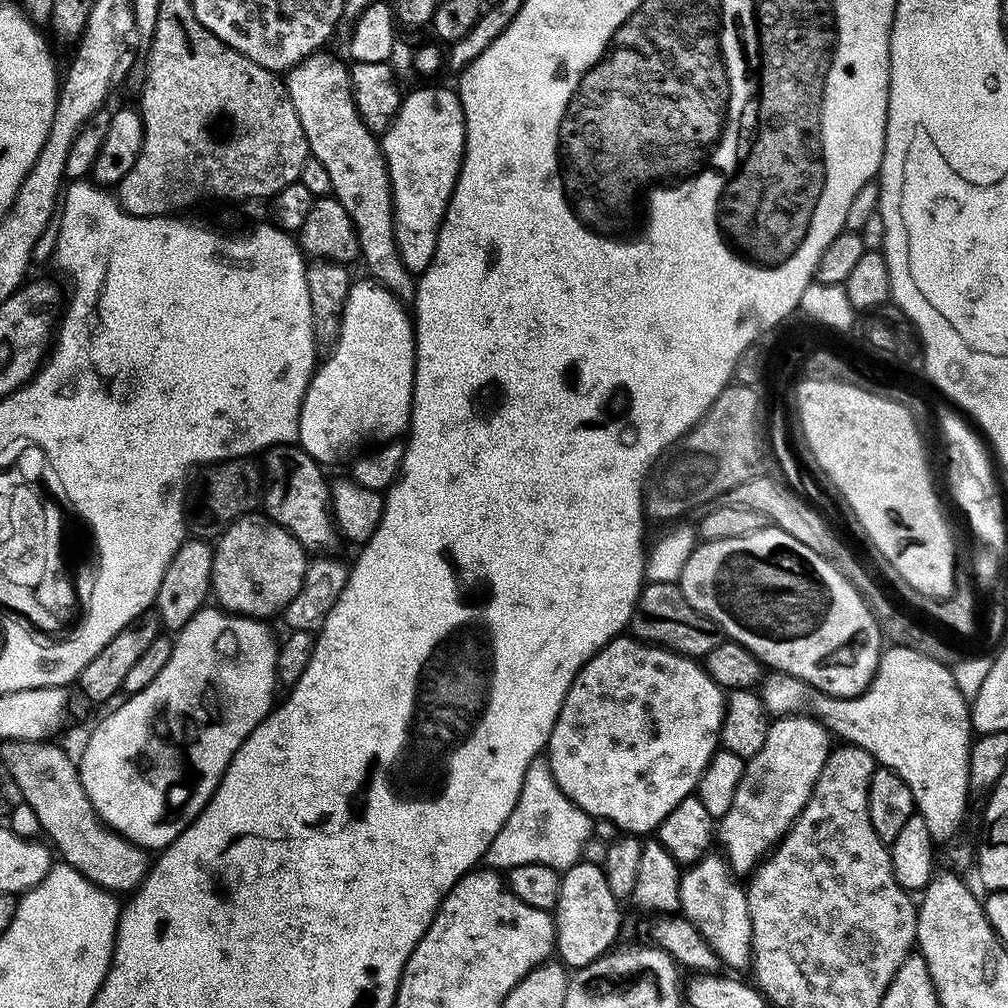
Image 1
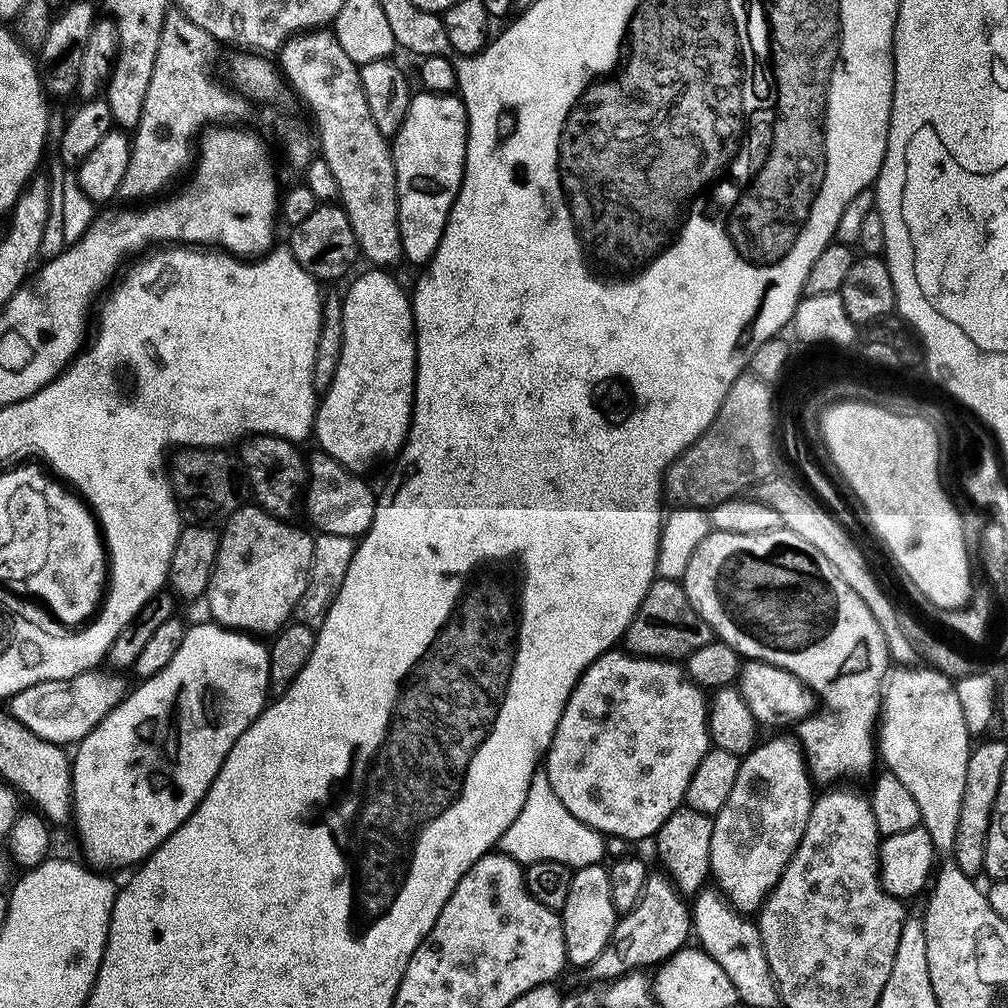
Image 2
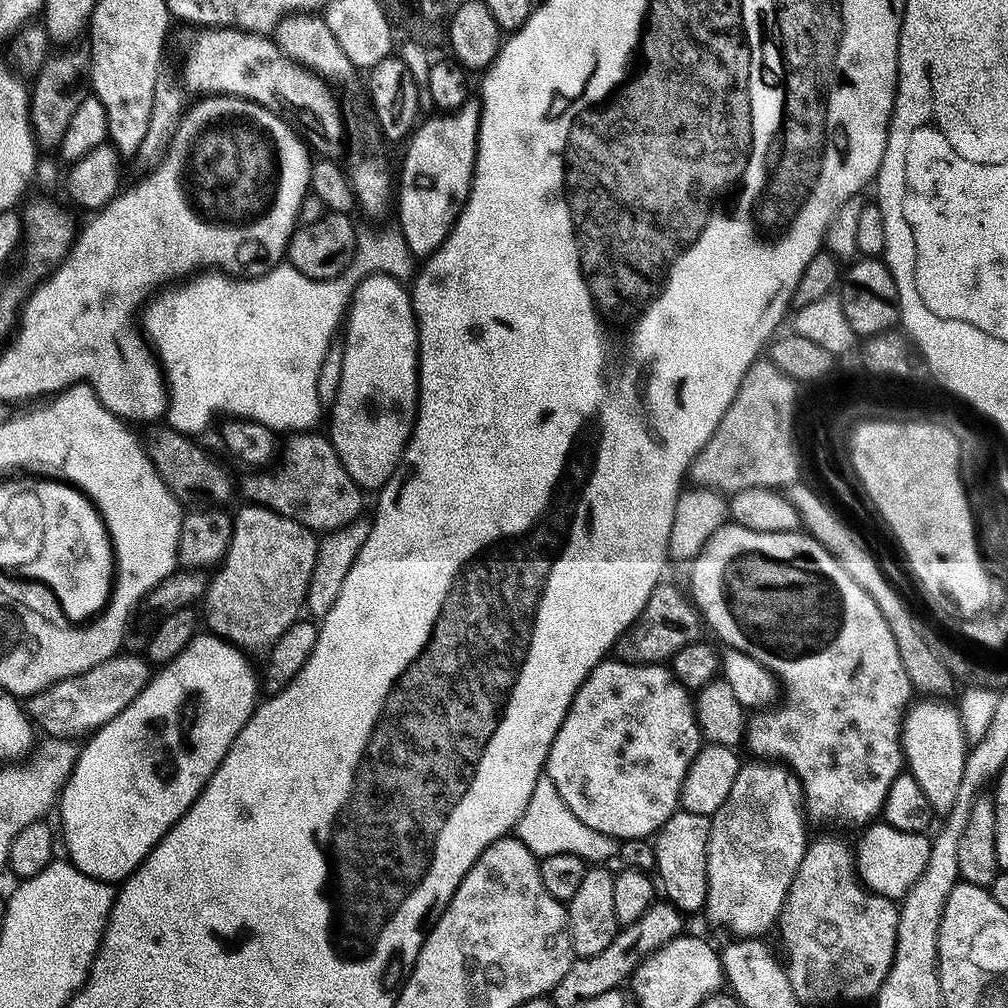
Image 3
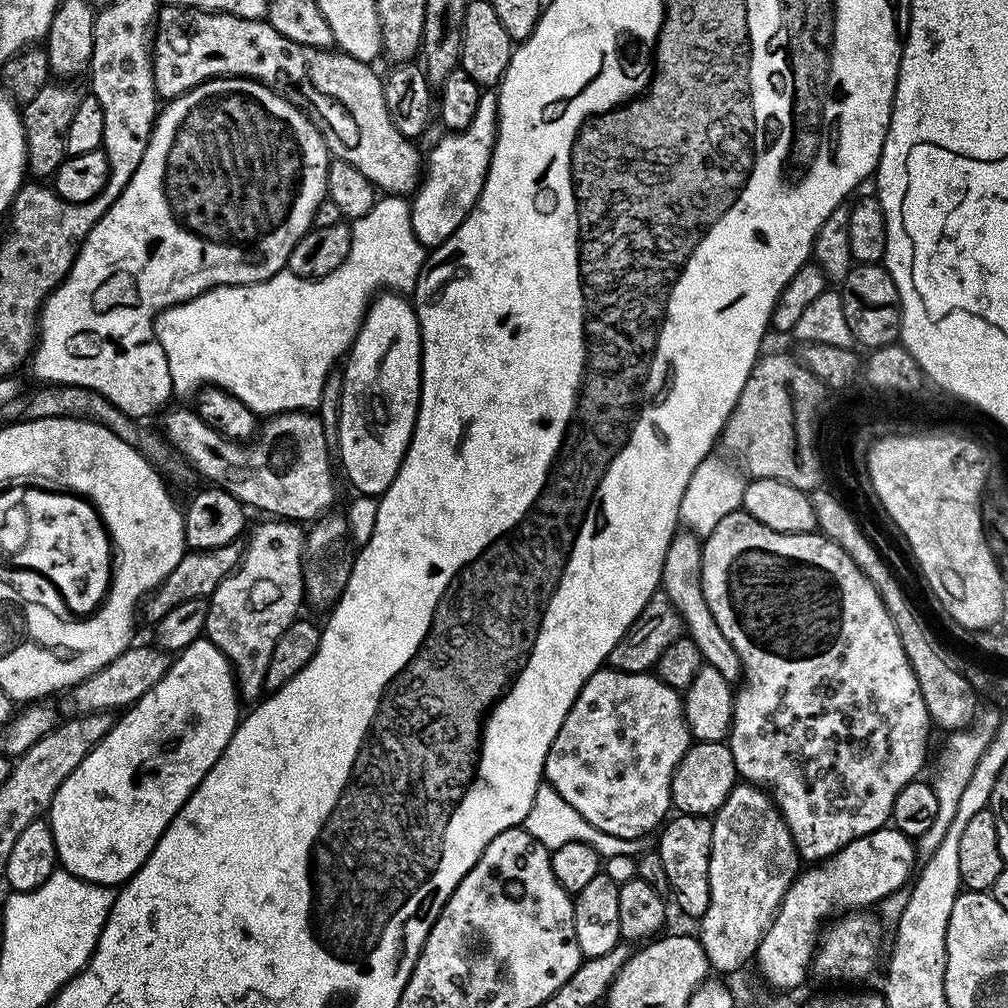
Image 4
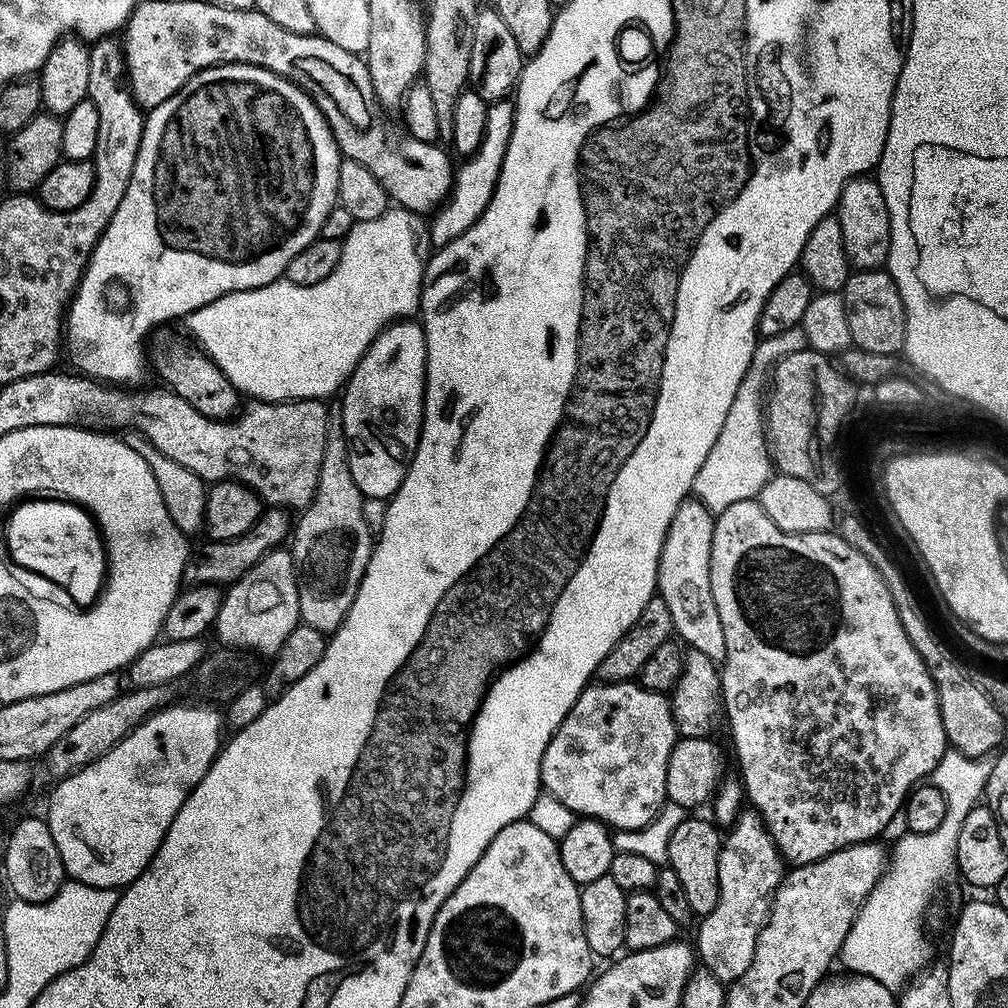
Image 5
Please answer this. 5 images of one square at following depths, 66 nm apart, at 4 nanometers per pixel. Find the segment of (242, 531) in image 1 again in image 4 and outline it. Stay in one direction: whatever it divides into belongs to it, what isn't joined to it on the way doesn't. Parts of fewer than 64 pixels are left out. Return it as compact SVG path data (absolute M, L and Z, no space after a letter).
M268 518L249 533L247 544L241 555L241 563L236 571L222 580L212 591L208 599L208 610L205 637L222 650L225 657L232 662L237 678L237 693L249 704L261 699L264 692L266 669L270 664L270 656L275 642L282 636L286 627L290 626L299 615L299 608L304 604L304 541L303 527L295 521L279 518Z

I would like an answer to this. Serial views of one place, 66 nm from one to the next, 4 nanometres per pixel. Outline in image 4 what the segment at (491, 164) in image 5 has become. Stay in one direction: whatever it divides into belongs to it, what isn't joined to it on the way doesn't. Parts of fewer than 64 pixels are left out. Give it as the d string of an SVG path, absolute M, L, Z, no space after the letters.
M485 91L478 102L478 110L470 126L449 131L429 152L426 152L426 167L422 179L411 197L412 229L425 249L436 248L450 234L462 226L470 210L482 194L486 174L496 141L496 98L497 93Z

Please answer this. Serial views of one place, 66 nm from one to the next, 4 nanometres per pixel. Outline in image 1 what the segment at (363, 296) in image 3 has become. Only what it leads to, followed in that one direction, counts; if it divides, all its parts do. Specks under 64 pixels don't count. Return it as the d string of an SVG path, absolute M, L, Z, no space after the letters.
M371 278L363 279L357 279L353 283L346 298L338 342L334 350L327 353L319 367L313 371L312 381L308 383L304 400L300 403L298 444L321 466L340 464L348 459L351 461L357 453L369 446L399 441L409 431L412 423L412 391L416 381L416 334L413 317L409 309L394 294L390 294L390 290Z

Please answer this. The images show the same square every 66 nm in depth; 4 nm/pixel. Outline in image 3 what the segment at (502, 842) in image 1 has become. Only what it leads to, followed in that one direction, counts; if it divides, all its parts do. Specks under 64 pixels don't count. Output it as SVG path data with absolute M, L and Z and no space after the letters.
M546 774L536 779L534 790L530 794L530 802L526 806L523 818L517 822L514 829L515 839L522 841L526 847L538 858L553 856L554 854L574 854L580 856L592 866L600 866L615 854L617 841L611 836L602 834L598 830L590 830L562 802L562 794L554 790L554 782Z

